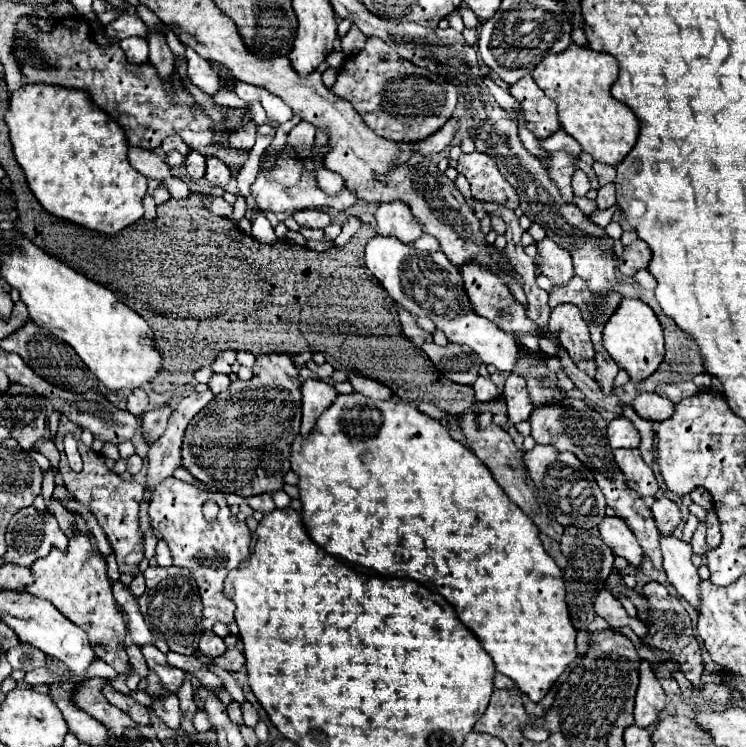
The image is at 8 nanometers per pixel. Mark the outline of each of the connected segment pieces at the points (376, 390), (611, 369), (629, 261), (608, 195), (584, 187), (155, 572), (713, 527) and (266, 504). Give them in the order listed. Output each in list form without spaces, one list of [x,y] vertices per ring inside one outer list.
[[[348,373],[348,381],[350,381],[350,385],[354,387],[354,391],[362,393],[364,397],[370,397],[370,399],[380,399],[380,401],[384,401],[384,399],[392,399],[392,391],[390,391],[388,387],[384,387],[382,383],[372,381],[372,379],[364,377],[364,375],[358,375],[358,373]]]
[[[594,345],[594,361],[598,365],[598,373],[596,373],[596,381],[600,383],[602,387],[602,393],[604,395],[610,395],[612,393],[612,381],[616,377],[616,363],[612,363],[612,357],[604,351],[602,345]]]
[[[638,239],[624,247],[624,253],[618,257],[618,269],[622,275],[634,277],[638,269],[644,269],[648,265],[648,259],[650,259],[648,245]]]
[[[604,185],[600,187],[598,191],[598,197],[596,197],[596,207],[602,211],[602,209],[608,209],[616,203],[616,189],[614,185]]]
[[[576,171],[574,177],[572,177],[572,189],[574,189],[574,195],[578,197],[584,197],[588,191],[590,191],[590,179],[584,171]]]
[[[150,565],[142,575],[146,579],[146,591],[138,599],[138,609],[144,621],[148,623],[148,629],[156,635],[156,639],[166,641],[170,651],[194,655],[198,649],[198,639],[204,631],[202,631],[202,599],[196,581],[192,579],[192,573],[186,567]]]
[[[712,509],[708,511],[708,521],[706,521],[706,525],[708,525],[708,537],[706,537],[708,547],[710,547],[710,549],[716,549],[716,547],[720,545],[720,525],[718,525],[716,513],[714,513]]]
[[[254,495],[254,497],[248,497],[246,503],[248,503],[254,511],[260,511],[260,513],[270,513],[270,511],[276,509],[270,495]]]

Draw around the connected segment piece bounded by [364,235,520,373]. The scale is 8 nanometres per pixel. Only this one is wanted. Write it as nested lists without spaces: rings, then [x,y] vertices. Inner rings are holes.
[[[376,235],[366,243],[364,255],[366,267],[380,281],[380,285],[390,293],[390,297],[410,311],[416,317],[430,317],[436,323],[436,329],[444,331],[450,343],[468,345],[472,351],[480,355],[486,365],[496,365],[502,373],[512,373],[518,363],[518,343],[512,335],[504,333],[496,323],[478,317],[472,311],[468,295],[464,293],[460,271],[456,265],[448,261],[442,251],[426,253],[416,249],[414,245],[406,245],[396,237]]]

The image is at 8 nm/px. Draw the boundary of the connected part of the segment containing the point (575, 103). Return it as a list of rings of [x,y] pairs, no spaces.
[[[572,43],[566,51],[544,57],[532,71],[532,77],[546,97],[556,101],[562,129],[574,137],[594,161],[614,167],[630,153],[638,139],[640,123],[628,105],[610,95],[610,87],[618,79],[618,61],[612,55]]]

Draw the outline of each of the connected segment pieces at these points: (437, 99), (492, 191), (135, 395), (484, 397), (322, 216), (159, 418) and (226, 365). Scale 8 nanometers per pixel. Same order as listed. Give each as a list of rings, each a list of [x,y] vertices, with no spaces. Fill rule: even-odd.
[[[368,37],[364,49],[346,57],[332,93],[350,101],[376,135],[404,143],[420,141],[440,129],[452,117],[458,99],[452,83],[416,67],[378,37]]]
[[[462,153],[458,159],[458,173],[470,183],[472,197],[478,201],[494,201],[506,209],[516,209],[520,199],[512,185],[500,175],[496,161],[490,155]]]
[[[132,389],[128,395],[128,411],[132,415],[142,415],[148,407],[148,395],[144,389]]]
[[[478,377],[476,383],[472,385],[472,389],[474,389],[476,401],[494,401],[494,399],[502,397],[498,387],[490,379],[484,379],[484,377]]]
[[[304,209],[304,211],[294,211],[294,221],[300,227],[318,227],[324,229],[330,225],[330,215],[322,209]]]
[[[160,407],[154,411],[148,411],[142,415],[142,437],[146,443],[154,443],[160,439],[160,435],[164,433],[164,427],[168,423],[170,417],[170,407]]]
[[[224,351],[214,363],[212,363],[212,369],[216,373],[232,373],[232,365],[236,361],[236,351]]]

